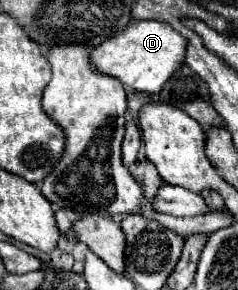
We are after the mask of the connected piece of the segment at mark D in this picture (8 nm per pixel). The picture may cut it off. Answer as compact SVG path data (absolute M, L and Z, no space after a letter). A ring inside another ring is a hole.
M141 20L131 22L129 28L97 46L91 52L91 66L99 74L117 78L129 92L159 94L163 82L167 82L167 78L183 64L183 50L185 38L173 26L159 20Z

